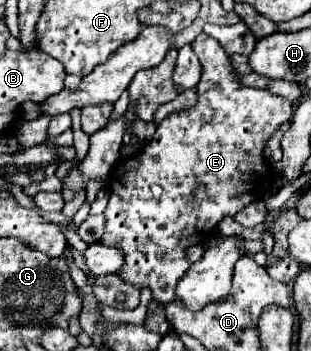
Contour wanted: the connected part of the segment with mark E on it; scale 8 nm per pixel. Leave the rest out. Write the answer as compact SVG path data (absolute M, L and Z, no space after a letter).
M200 33L194 39L192 49L202 63L202 79L196 87L196 105L168 115L156 127L152 141L148 141L140 153L120 159L118 165L114 165L108 177L110 201L104 211L106 227L100 239L102 245L116 247L124 253L124 265L118 271L118 277L136 289L148 287L152 291L152 299L160 307L146 313L144 325L164 335L172 331L164 315L164 305L174 299L176 283L190 267L186 251L198 245L224 217L234 217L272 187L274 171L268 161L264 163L264 149L280 125L292 117L290 101L274 97L262 89L246 87L238 81L238 73L218 41Z

